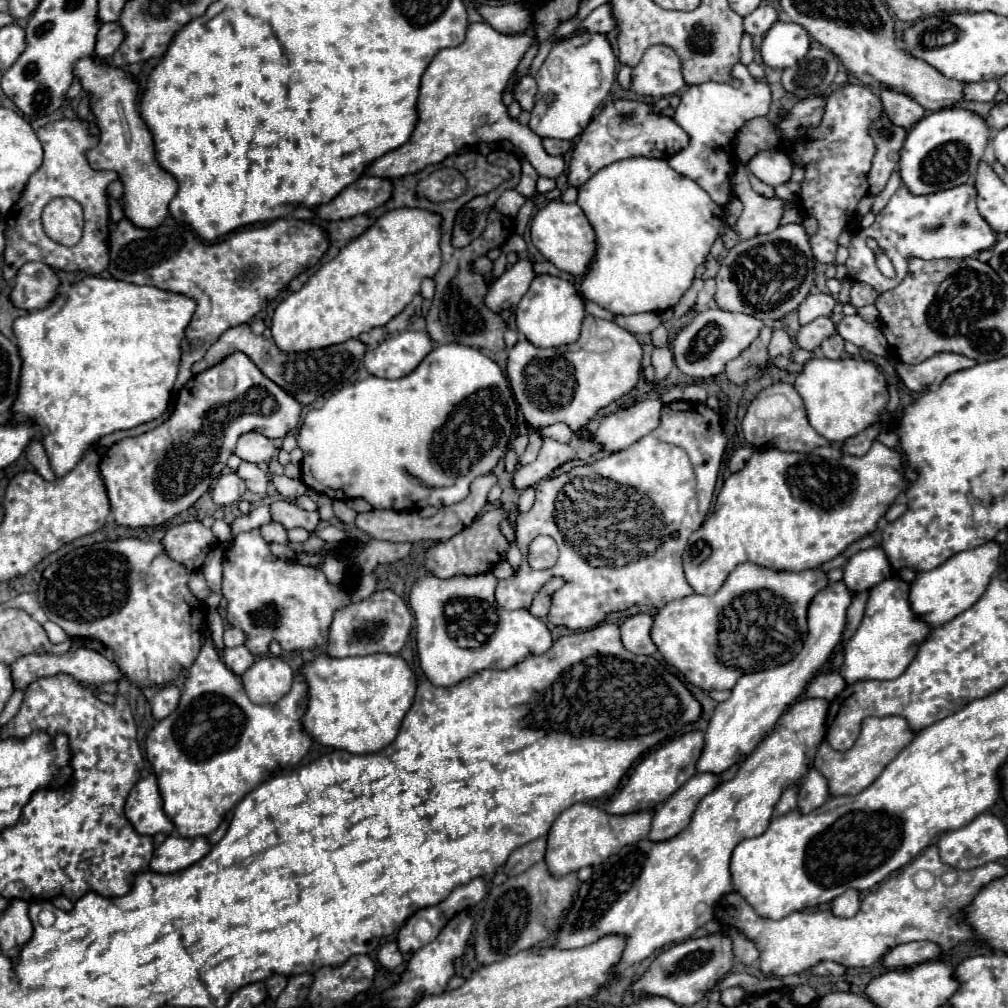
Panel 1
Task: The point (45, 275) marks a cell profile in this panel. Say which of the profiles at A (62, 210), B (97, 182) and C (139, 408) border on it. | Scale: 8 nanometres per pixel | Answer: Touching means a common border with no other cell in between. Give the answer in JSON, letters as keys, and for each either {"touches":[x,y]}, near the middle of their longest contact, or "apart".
{"A":"apart","B":{"touches":[33,261]},"C":{"touches":[44,307]}}

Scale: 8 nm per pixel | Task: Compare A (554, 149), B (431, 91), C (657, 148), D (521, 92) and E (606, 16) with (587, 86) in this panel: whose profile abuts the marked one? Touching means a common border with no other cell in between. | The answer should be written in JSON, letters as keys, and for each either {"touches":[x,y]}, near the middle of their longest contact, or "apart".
{"A":{"touches":[558,139]},"B":{"touches":[534,132]},"C":{"touches":[588,124]},"D":{"touches":[535,93]},"E":{"touches":[591,33]}}

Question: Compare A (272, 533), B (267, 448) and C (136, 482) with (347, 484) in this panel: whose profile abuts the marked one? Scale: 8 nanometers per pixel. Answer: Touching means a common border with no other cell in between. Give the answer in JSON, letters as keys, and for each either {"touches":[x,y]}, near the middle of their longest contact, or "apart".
{"A":"apart","B":"apart","C":{"touches":[299,421]}}

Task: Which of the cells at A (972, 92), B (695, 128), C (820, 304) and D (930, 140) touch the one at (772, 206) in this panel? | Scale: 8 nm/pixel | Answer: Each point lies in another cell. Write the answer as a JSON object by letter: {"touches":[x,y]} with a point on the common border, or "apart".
{"A":"apart","B":{"touches":[730,179]},"C":"apart","D":"apart"}

